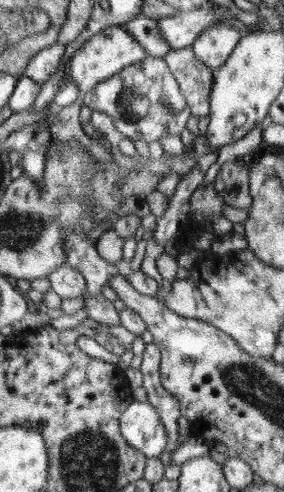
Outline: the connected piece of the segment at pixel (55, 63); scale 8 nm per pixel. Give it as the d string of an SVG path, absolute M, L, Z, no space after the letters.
M52 44L41 49L25 67L22 76L28 76L35 82L44 83L48 78L56 73L62 61L66 46L62 44Z

